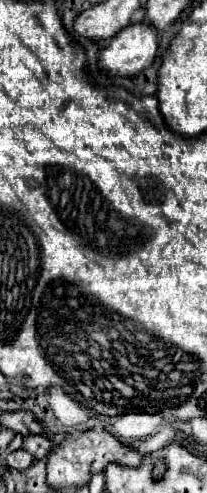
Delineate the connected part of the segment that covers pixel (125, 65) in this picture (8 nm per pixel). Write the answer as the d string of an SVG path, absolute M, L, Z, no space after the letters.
M147 22L129 24L105 46L99 64L111 74L135 76L155 62L157 52L157 30Z

